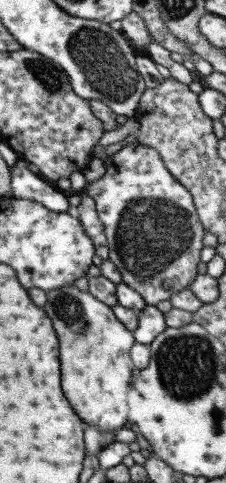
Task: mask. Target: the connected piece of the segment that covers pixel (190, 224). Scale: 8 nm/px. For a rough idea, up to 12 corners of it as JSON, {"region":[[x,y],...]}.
{"region":[[135,140],[87,183],[109,260],[147,305],[198,275],[190,192]]}

